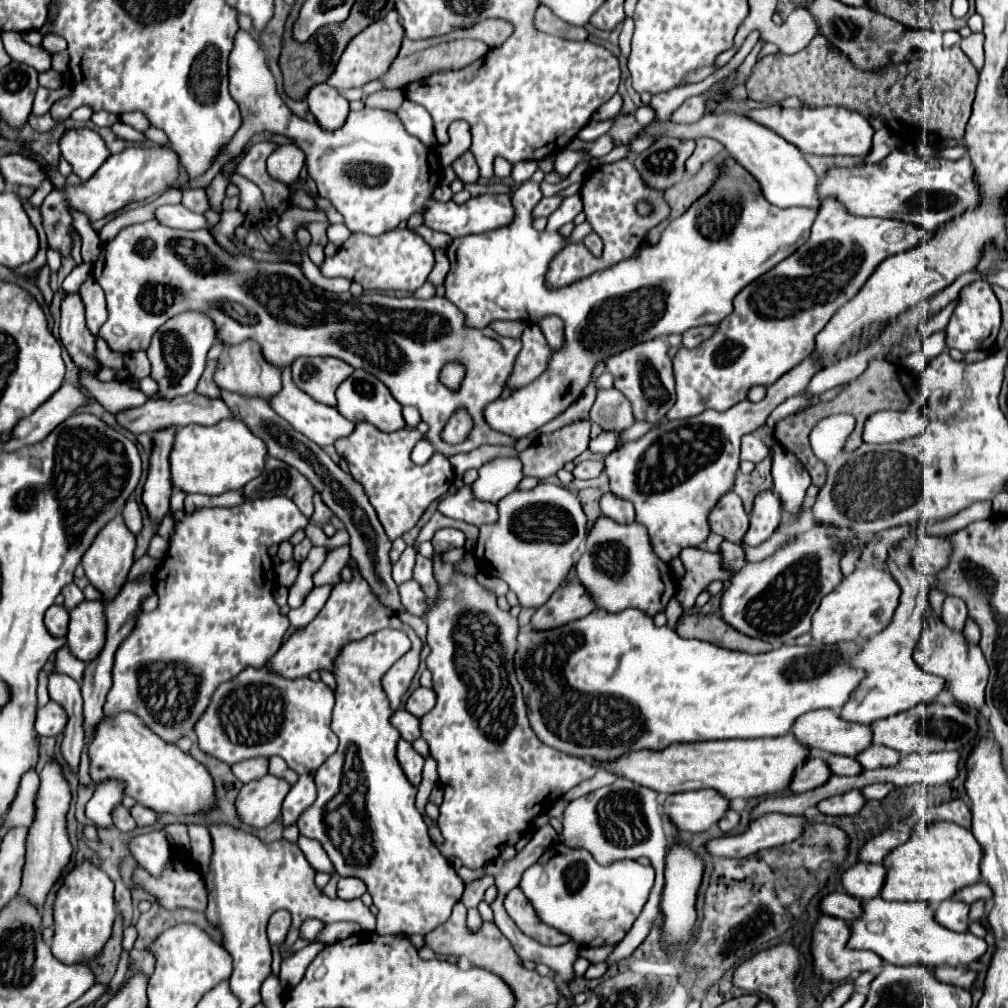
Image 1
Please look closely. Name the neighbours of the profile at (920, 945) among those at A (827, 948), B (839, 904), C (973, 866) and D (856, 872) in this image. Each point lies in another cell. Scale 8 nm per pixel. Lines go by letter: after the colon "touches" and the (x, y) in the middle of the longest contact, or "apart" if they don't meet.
A: touches (860, 949)
B: touches (861, 912)
C: touches (906, 901)
D: touches (870, 898)

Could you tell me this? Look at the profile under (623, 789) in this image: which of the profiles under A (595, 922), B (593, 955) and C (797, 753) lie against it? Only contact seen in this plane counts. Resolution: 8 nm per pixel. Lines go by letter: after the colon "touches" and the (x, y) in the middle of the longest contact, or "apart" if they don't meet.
A: touches (593, 856)
B: touches (610, 953)
C: touches (641, 785)

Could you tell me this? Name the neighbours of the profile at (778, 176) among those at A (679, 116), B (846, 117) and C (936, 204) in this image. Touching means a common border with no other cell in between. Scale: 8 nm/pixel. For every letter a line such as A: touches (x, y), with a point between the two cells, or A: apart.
A: touches (687, 123)
B: touches (774, 132)
C: touches (816, 191)

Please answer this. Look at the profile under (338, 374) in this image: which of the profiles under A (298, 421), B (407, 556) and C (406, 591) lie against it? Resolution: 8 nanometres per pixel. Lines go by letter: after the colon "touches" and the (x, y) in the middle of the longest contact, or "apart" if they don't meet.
A: touches (307, 393)
B: apart
C: apart

